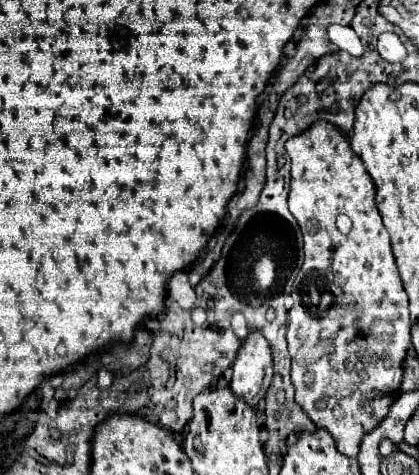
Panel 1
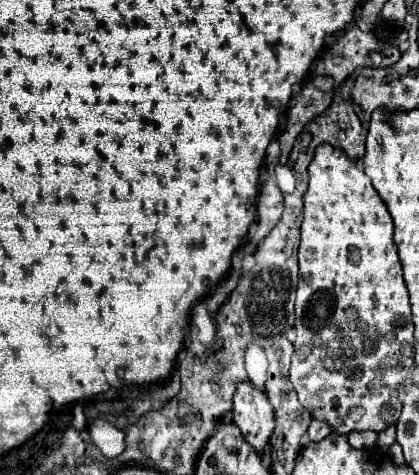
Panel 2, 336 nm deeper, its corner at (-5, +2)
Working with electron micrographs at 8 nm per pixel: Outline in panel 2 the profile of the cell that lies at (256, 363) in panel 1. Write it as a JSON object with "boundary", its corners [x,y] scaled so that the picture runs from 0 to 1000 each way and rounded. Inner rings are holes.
{"boundary":[[[575,802],[556,840],[556,886],[575,903],[589,933],[599,933],[613,949],[632,941],[642,928],[656,886],[652,857],[632,823],[613,819],[599,802]]]}

